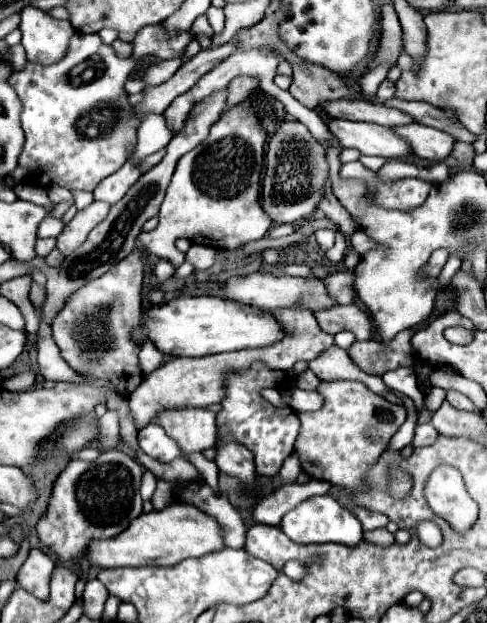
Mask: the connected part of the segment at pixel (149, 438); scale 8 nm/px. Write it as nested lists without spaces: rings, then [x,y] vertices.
[[[157,423],[147,425],[143,429],[143,433],[139,433],[139,445],[149,457],[153,457],[161,463],[171,463],[175,457],[179,457],[179,449],[177,449],[175,441],[171,437],[167,437],[163,427]]]

